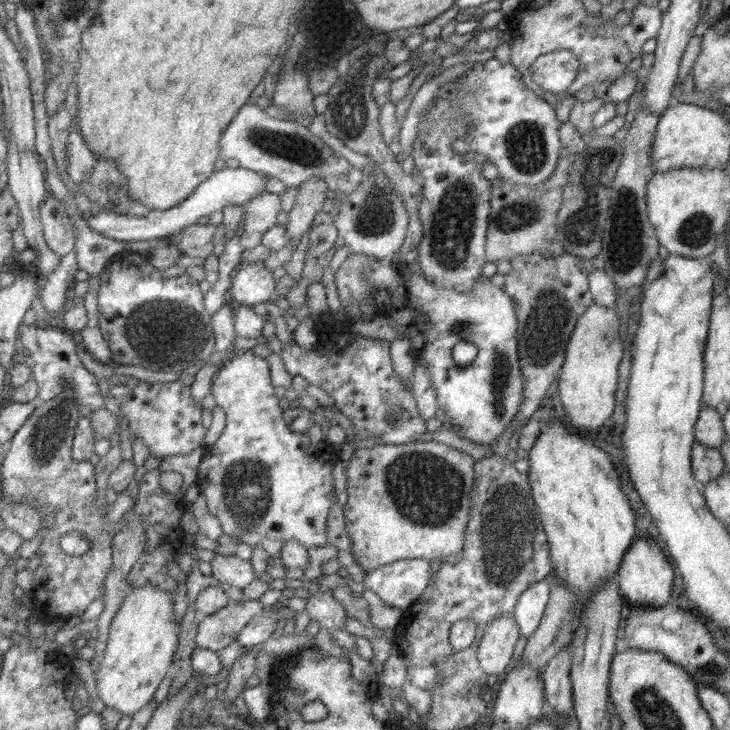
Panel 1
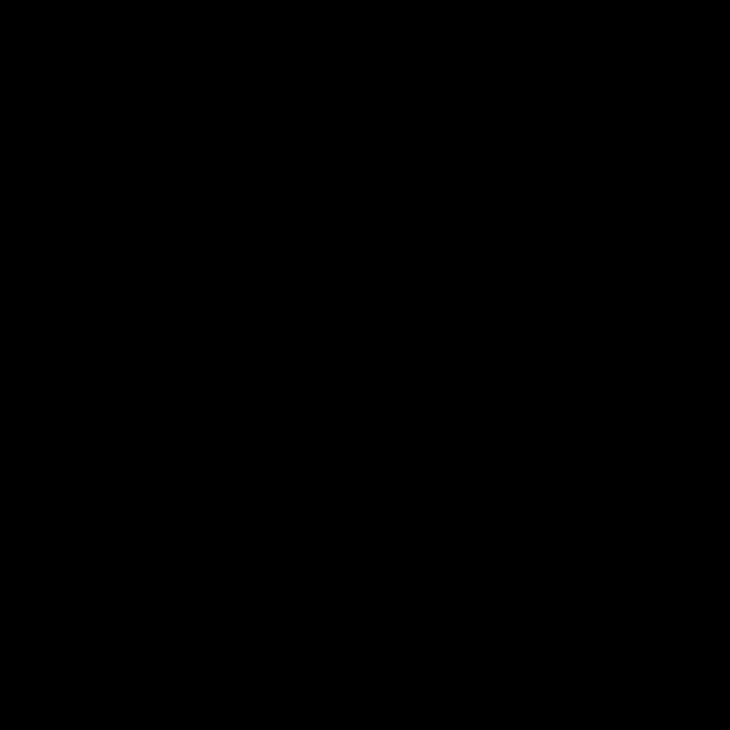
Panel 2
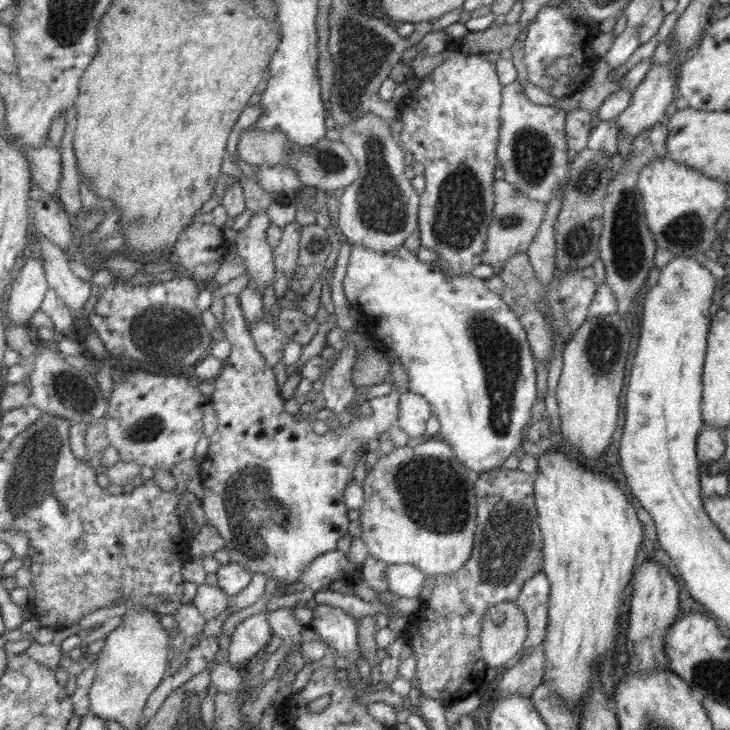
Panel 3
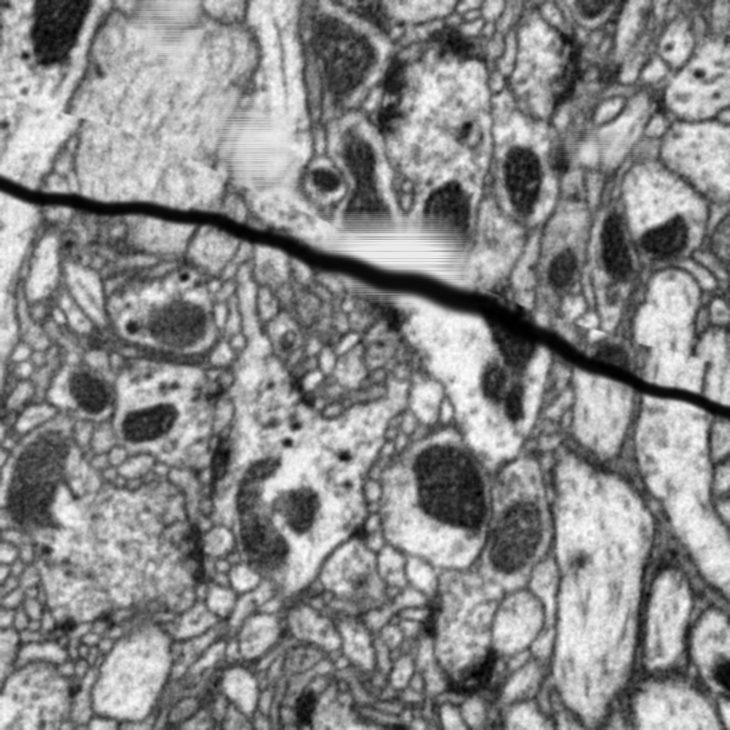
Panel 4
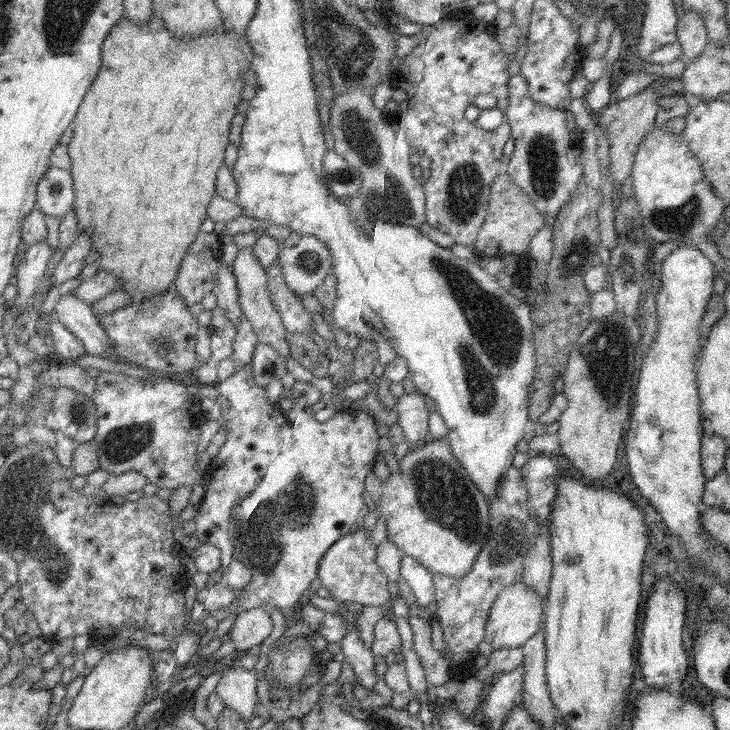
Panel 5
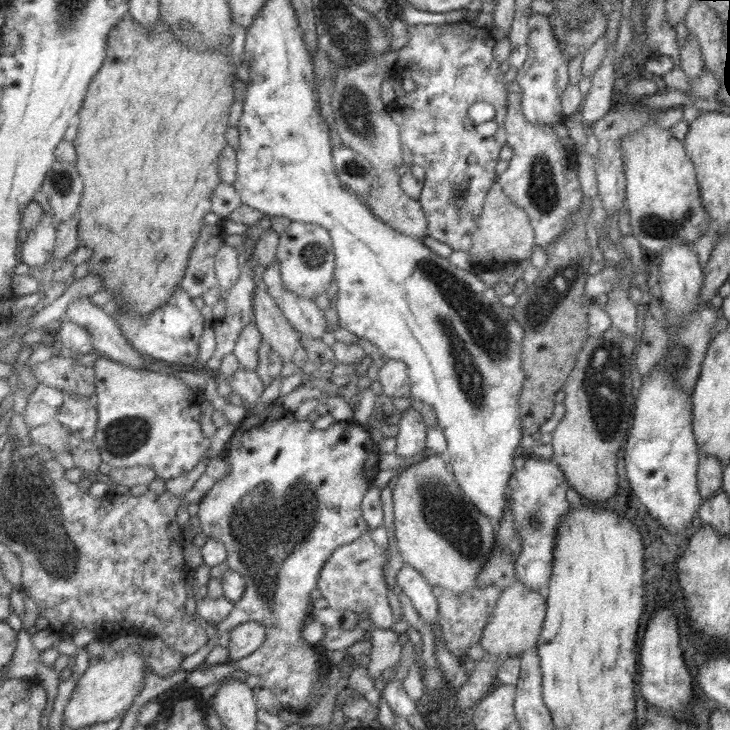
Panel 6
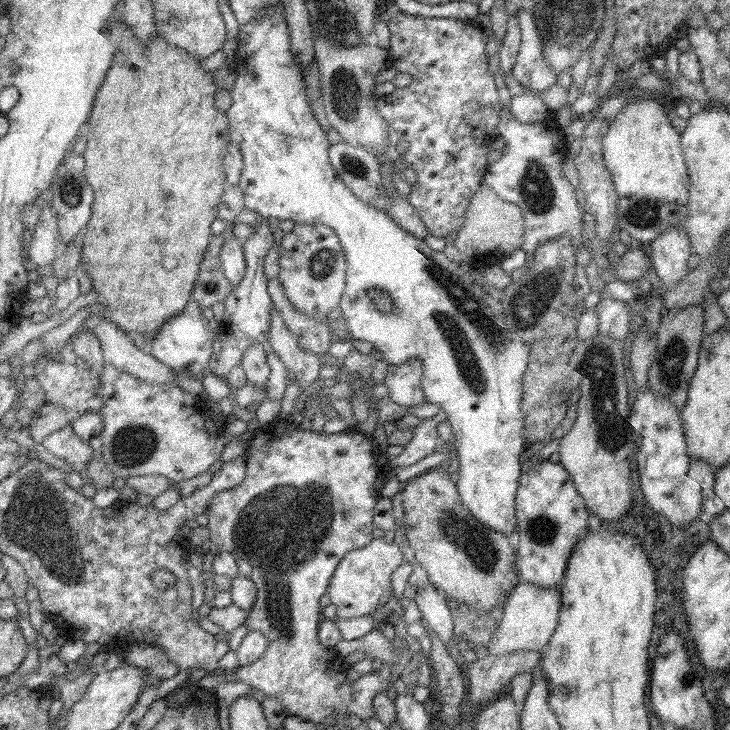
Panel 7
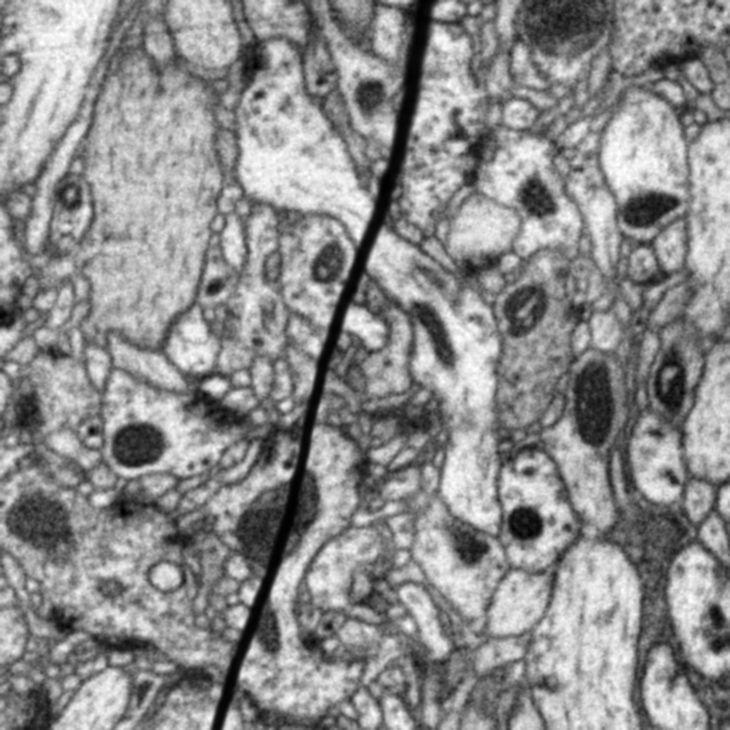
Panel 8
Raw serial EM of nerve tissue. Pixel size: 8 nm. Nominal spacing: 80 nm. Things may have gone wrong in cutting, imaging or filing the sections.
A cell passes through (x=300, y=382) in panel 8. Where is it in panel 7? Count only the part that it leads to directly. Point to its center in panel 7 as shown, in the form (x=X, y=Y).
(x=305, y=366)

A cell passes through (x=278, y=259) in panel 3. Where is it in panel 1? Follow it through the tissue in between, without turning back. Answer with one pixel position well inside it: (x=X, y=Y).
(x=311, y=195)

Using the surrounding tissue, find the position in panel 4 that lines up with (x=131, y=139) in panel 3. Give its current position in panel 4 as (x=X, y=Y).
(x=133, y=161)

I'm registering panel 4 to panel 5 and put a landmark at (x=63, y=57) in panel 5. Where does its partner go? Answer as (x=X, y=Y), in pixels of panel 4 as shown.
(x=54, y=62)

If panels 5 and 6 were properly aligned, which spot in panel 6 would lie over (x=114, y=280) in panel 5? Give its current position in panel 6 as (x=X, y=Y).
(x=118, y=270)

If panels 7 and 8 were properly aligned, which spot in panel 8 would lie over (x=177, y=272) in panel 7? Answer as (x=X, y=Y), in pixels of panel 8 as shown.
(x=179, y=269)

